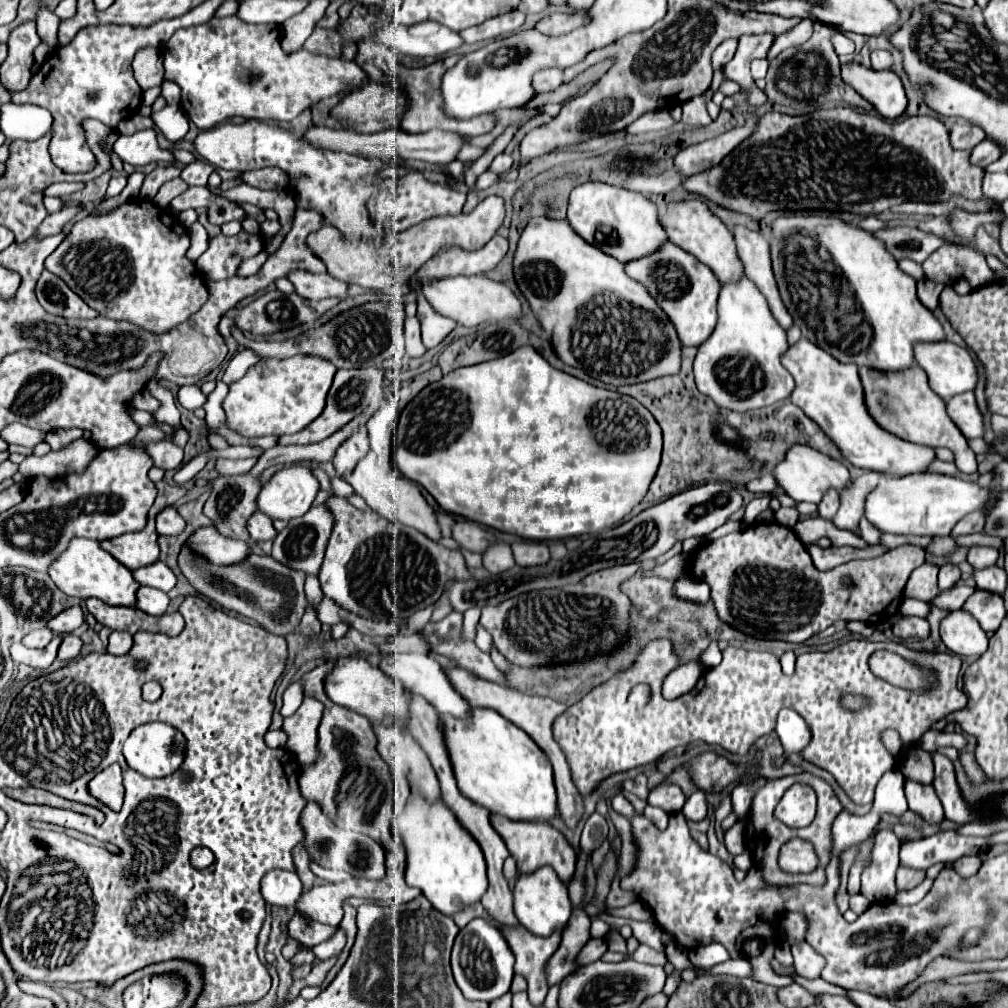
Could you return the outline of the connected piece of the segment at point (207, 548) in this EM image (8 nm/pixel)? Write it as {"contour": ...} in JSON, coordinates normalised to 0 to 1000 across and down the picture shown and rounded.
{"contour":[[[212,522],[192,526],[185,540],[194,552],[200,552],[214,562],[240,560],[250,550],[250,542],[246,538],[224,534]]]}

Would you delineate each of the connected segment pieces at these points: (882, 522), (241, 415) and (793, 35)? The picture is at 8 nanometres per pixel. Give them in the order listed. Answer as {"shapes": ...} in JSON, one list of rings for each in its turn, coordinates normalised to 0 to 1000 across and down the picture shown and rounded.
{"shapes":[[[[909,468],[891,474],[875,474],[873,480],[859,492],[857,512],[873,526],[883,530],[913,530],[913,532],[940,532],[946,520],[956,514],[960,508],[966,508],[978,500],[982,492],[980,484],[972,484],[968,478],[952,476],[946,472],[925,470],[925,468]]],[[[292,353],[284,357],[262,355],[246,365],[236,379],[228,381],[228,389],[222,397],[224,417],[228,425],[246,435],[294,431],[319,411],[331,371],[331,361],[312,353]]],[[[796,20],[794,24],[790,24],[786,30],[778,32],[776,36],[770,36],[768,38],[768,44],[764,46],[762,50],[762,60],[768,60],[776,50],[780,48],[788,48],[788,46],[796,46],[802,38],[804,38],[804,32],[806,32],[806,20]]]]}

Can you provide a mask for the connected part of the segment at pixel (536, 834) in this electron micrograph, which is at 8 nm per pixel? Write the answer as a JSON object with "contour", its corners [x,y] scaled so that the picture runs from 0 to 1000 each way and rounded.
{"contour":[[[486,808],[486,817],[500,831],[508,851],[512,851],[512,857],[514,857],[516,865],[530,865],[532,861],[544,857],[552,863],[552,867],[558,875],[563,875],[569,869],[571,855],[563,855],[563,849],[560,849],[560,833],[562,831],[548,817],[544,817],[544,815],[498,813],[498,810],[490,810],[490,808]]]}

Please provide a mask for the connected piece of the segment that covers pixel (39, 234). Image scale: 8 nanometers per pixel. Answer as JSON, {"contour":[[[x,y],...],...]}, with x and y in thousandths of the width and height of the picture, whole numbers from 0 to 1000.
{"contour":[[[77,204],[77,206],[63,206],[63,208],[60,208],[60,210],[56,210],[56,212],[50,212],[50,214],[38,224],[38,228],[34,230],[34,234],[36,234],[38,238],[44,238],[46,234],[58,232],[58,230],[63,226],[63,222],[65,222],[67,218],[71,218],[77,210],[79,210],[79,204]]]}

